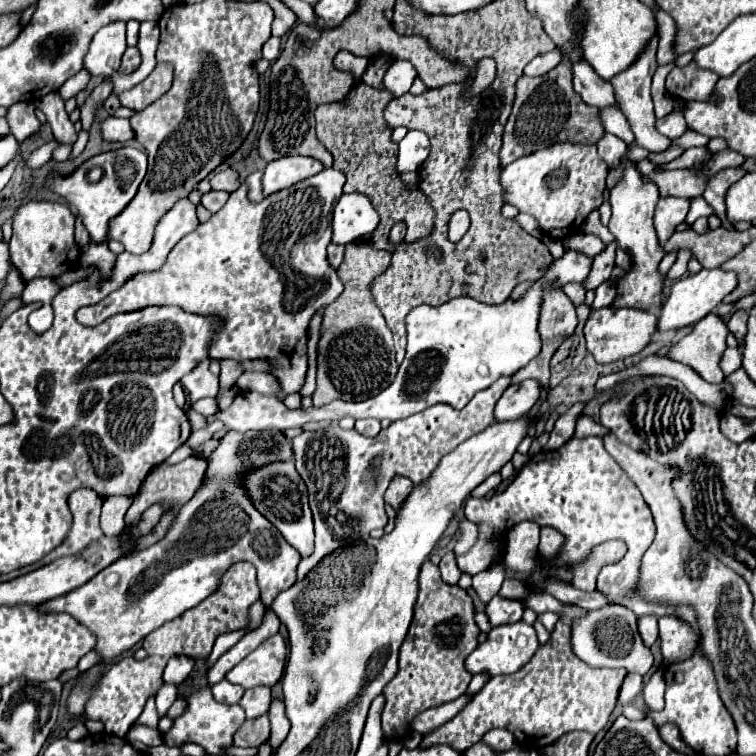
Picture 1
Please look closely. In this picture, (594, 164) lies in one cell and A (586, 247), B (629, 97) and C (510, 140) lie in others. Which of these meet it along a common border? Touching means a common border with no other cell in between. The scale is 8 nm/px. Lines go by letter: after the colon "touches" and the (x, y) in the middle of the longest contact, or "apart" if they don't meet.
A: touches (570, 234)
B: apart
C: touches (548, 147)

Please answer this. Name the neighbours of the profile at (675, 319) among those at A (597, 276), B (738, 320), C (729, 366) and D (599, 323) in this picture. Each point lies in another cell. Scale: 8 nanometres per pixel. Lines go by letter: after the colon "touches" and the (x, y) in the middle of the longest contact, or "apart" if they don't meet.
A: apart
B: apart
C: apart
D: touches (658, 317)

